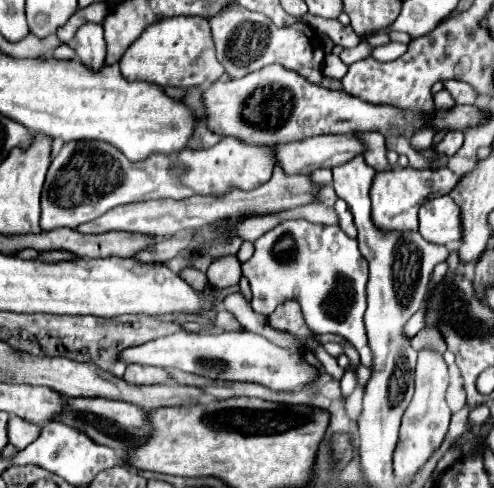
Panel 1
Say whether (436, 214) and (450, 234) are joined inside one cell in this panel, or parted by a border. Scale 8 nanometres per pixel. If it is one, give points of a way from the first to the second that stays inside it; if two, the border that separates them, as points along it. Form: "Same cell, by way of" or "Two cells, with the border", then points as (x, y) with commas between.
Same cell, by way of (438, 228)

